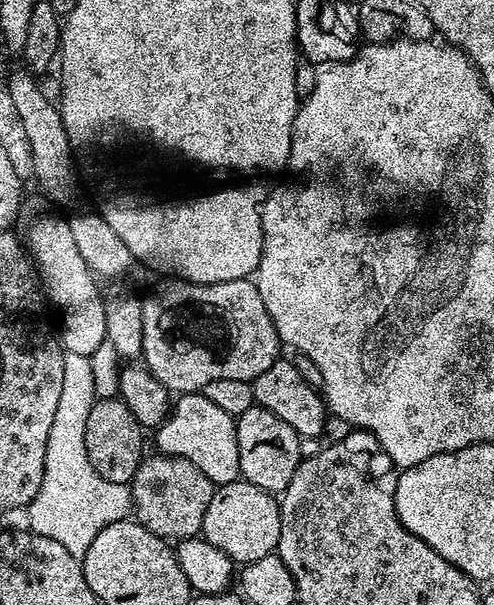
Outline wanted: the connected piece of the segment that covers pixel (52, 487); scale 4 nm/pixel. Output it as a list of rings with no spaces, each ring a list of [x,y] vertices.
[[[66,352],[63,363],[63,395],[59,395],[59,407],[55,409],[55,423],[51,425],[51,435],[47,441],[43,483],[39,489],[39,495],[27,506],[28,528],[47,539],[55,539],[55,543],[67,547],[67,551],[71,551],[71,555],[75,555],[78,559],[84,558],[91,543],[95,543],[95,535],[99,535],[103,527],[116,521],[126,520],[133,508],[133,494],[130,486],[107,483],[107,479],[103,479],[99,471],[95,471],[95,467],[91,467],[91,459],[87,459],[85,424],[87,415],[91,415],[91,407],[98,396],[96,393],[97,381],[93,378],[92,363],[81,353]]]

